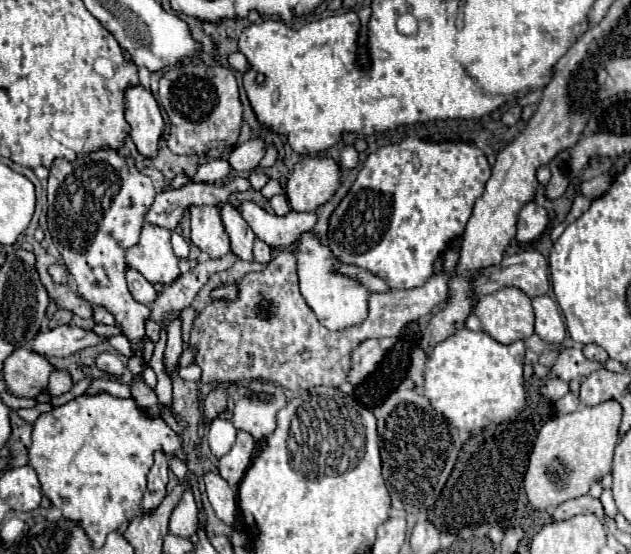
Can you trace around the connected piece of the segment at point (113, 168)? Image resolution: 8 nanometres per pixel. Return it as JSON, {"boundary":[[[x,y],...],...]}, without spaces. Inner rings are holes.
{"boundary":[[[110,148],[92,152],[92,154],[76,160],[76,162],[68,162],[64,158],[58,158],[50,168],[50,178],[48,178],[48,230],[54,238],[54,246],[58,248],[66,268],[70,270],[70,274],[74,278],[74,282],[78,286],[78,294],[82,294],[82,298],[88,300],[90,304],[106,306],[114,314],[116,324],[120,326],[124,336],[130,340],[132,352],[134,352],[128,358],[128,368],[134,376],[132,398],[138,402],[138,408],[144,410],[146,414],[150,414],[152,418],[160,416],[160,404],[158,404],[156,392],[142,382],[142,372],[146,368],[146,362],[142,358],[142,340],[146,338],[144,326],[150,320],[150,308],[144,306],[144,304],[138,304],[132,298],[132,294],[126,286],[124,250],[138,242],[140,228],[144,224],[144,214],[152,206],[154,196],[156,196],[156,190],[152,186],[152,180],[136,170],[134,160],[132,158],[120,158],[118,152],[110,150]]]}

